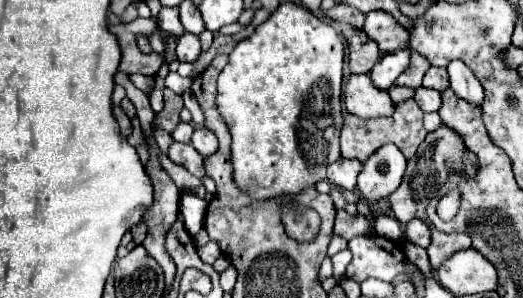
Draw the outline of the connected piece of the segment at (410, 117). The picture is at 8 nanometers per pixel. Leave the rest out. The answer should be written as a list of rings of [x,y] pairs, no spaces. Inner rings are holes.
[[[406,100],[406,102],[398,104],[394,110],[394,116],[390,116],[390,118],[360,120],[358,116],[346,112],[344,128],[340,134],[342,158],[356,158],[360,162],[366,162],[384,144],[396,144],[406,158],[412,158],[416,154],[416,148],[420,146],[420,142],[426,138],[426,130],[422,126],[422,116],[424,116],[424,112],[418,108],[418,104],[414,100]]]

